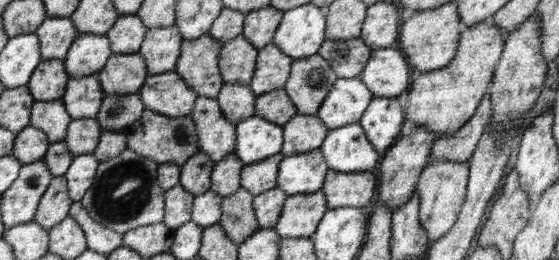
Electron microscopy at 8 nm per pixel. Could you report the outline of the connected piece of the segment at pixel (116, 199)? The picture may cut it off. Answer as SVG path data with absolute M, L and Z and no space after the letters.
M126 149L114 159L99 163L94 181L80 202L92 219L116 233L160 223L165 214L165 190L157 180L158 166L153 159Z

